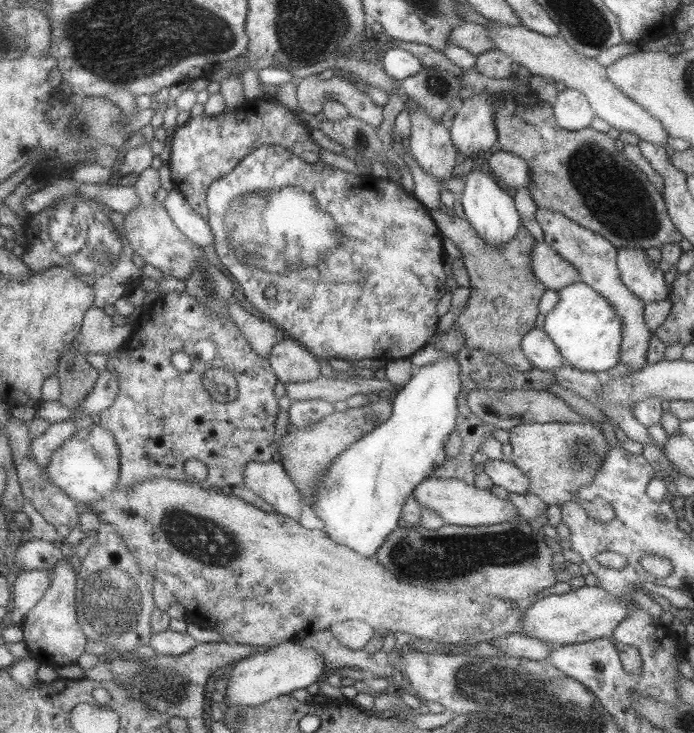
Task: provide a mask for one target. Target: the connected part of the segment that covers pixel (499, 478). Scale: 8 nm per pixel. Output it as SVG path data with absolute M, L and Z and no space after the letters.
M491 460L483 463L483 472L491 479L495 486L501 486L508 492L527 494L529 481L523 476L511 460Z

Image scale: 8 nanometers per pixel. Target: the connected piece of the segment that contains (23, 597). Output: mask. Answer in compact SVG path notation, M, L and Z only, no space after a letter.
M45 570L23 571L17 576L11 576L12 584L12 610L10 624L20 626L31 609L49 589L50 576Z

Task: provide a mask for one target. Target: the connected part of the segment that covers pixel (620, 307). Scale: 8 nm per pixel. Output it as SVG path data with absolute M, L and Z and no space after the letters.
M538 208L534 213L534 218L540 225L543 232L543 241L545 241L563 260L571 263L581 282L587 284L599 293L604 299L609 301L613 307L613 312L619 316L622 321L622 339L619 346L619 363L627 366L626 374L639 372L646 361L646 354L651 332L644 324L643 311L645 303L639 300L633 292L621 282L616 265L617 247L614 247L608 240L605 240L600 234L591 232L577 222L569 220L561 212L549 210L549 208Z

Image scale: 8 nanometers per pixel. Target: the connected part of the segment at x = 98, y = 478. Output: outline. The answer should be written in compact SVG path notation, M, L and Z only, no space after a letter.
M92 424L88 428L80 428L75 431L70 438L67 438L63 444L53 451L49 463L43 466L43 471L47 475L47 479L51 483L55 483L61 490L67 492L71 488L71 494L83 502L91 502L91 500L101 500L101 496L105 496L105 492L111 492L113 486L118 484L120 475L120 454L117 448L117 442L113 438L113 434L99 426Z

